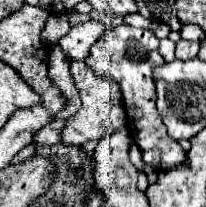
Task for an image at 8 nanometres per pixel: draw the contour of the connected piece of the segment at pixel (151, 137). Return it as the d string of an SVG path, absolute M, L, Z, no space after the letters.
M125 23L117 25L117 27L109 27L101 35L101 39L91 47L91 53L85 59L85 63L93 71L99 73L97 77L105 77L105 79L111 77L121 85L123 101L125 101L125 109L127 109L127 127L129 127L133 141L141 147L143 161L157 171L183 165L187 159L185 151L181 149L181 145L177 141L173 141L167 135L167 129L165 129L161 115L157 113L157 107L155 107L157 93L155 93L153 69L165 63L163 57L159 55L159 39L155 37L155 33L149 29L129 27Z

